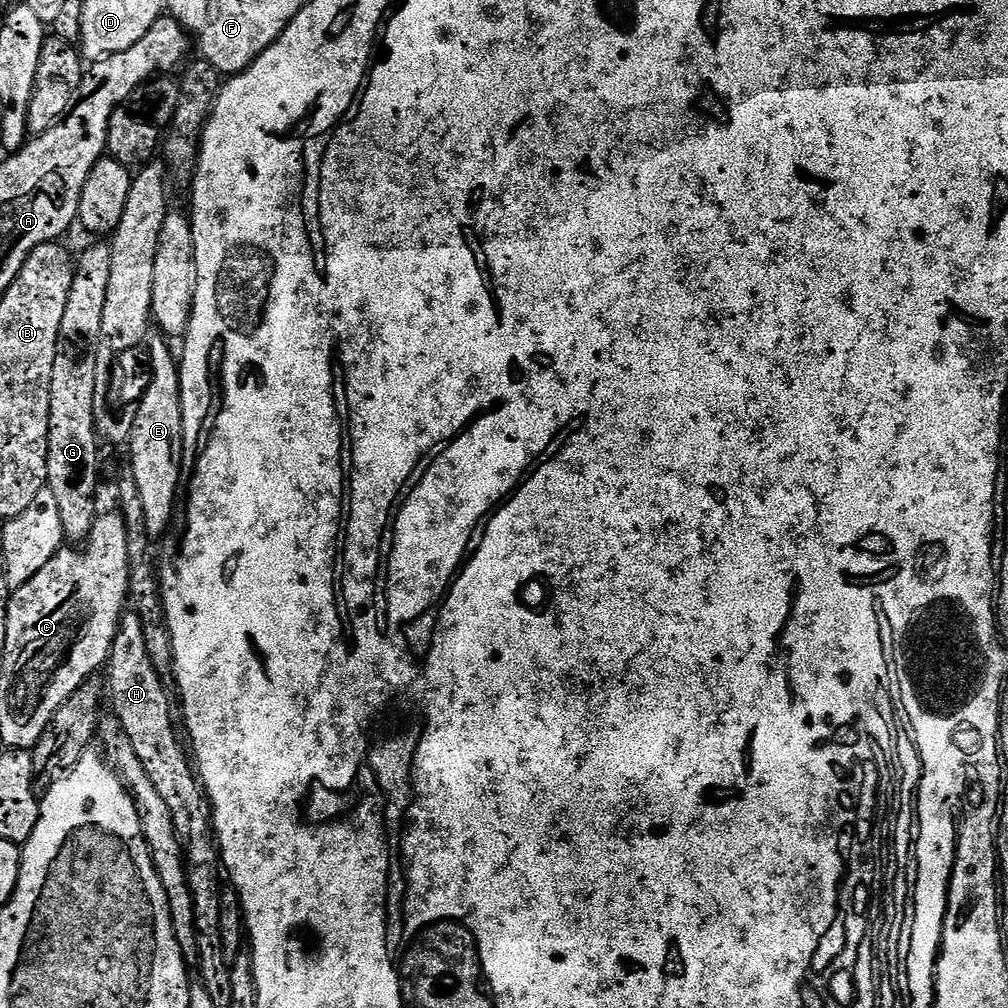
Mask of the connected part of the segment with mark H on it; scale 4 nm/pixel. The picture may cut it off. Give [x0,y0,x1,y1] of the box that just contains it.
[106,610,222,868]

